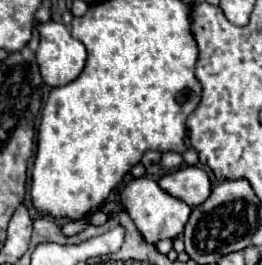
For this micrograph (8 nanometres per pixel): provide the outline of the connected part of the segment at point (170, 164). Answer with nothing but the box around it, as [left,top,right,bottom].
[160,152,182,170]

